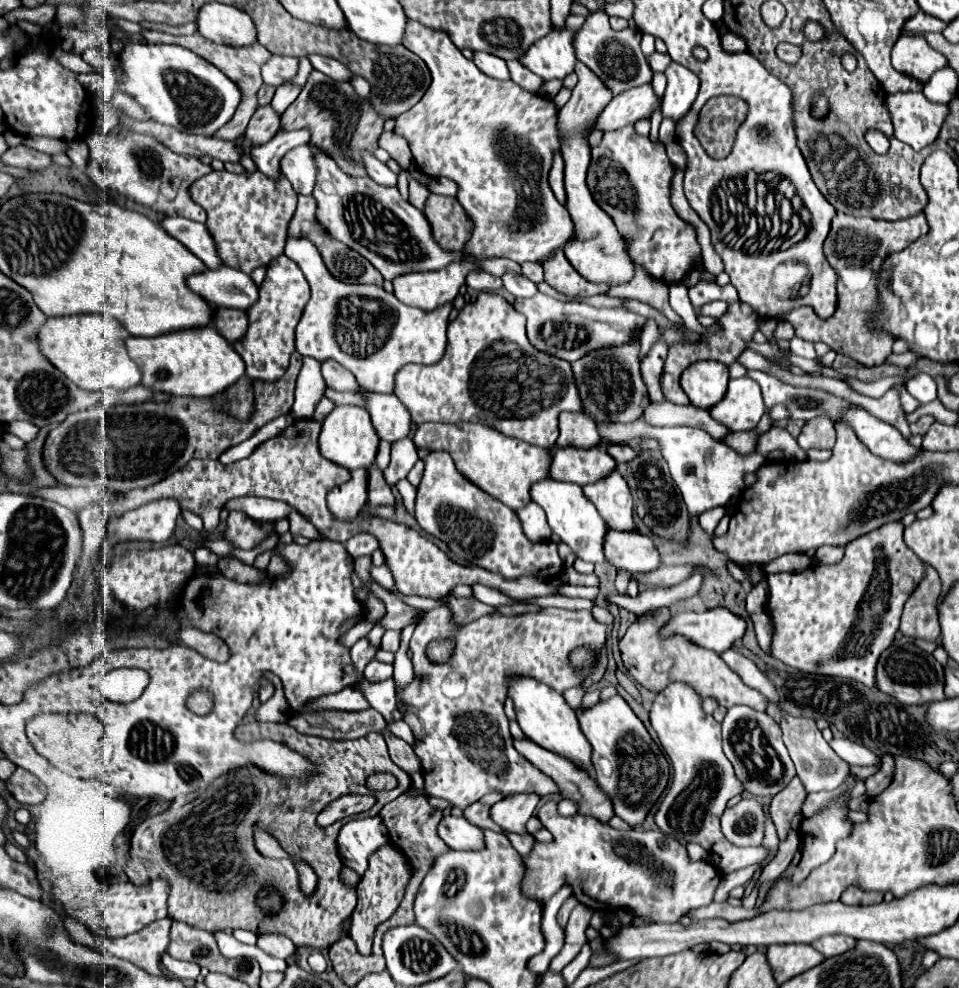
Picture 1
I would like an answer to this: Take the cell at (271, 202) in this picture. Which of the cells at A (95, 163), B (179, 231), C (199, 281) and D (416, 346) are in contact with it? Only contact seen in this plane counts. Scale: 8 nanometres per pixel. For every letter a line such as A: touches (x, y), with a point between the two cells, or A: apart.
A: touches (194, 200)
B: touches (215, 243)
C: touches (236, 269)
D: touches (284, 244)

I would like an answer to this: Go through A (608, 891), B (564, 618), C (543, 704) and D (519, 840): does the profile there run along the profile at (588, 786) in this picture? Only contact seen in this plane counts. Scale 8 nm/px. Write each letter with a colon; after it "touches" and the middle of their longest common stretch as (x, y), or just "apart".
A: touches (592, 819)
B: touches (535, 765)
C: touches (558, 754)
D: apart

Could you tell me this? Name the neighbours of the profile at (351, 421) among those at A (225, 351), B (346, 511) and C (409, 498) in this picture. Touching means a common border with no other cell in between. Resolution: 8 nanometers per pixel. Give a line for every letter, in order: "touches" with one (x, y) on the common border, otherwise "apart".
A: apart
B: touches (359, 468)
C: apart

